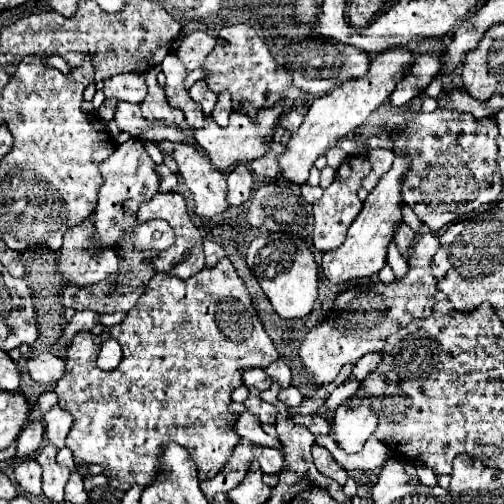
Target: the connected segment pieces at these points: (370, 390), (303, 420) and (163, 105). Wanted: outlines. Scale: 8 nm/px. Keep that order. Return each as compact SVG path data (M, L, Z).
M371 372L365 380L363 380L363 388L365 392L361 392L363 396L381 396L385 390L385 378L377 372Z
M297 414L295 418L293 418L297 424L303 424L311 434L315 434L315 436L329 436L329 432L331 432L331 422L329 422L329 418L325 418L325 416L321 416L321 414L305 414L305 416L301 416L301 414Z
M154 69L146 73L146 84L148 86L147 96L141 102L143 116L147 120L163 120L167 124L183 124L185 116L181 110L171 108L165 100L165 93L162 86L157 82L157 72Z

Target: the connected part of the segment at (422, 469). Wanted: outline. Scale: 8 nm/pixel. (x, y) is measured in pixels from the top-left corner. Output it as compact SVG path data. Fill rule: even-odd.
M415 464L415 467L419 480L422 484L429 487L438 486L437 478L430 468L427 468L427 466L421 466L419 464Z

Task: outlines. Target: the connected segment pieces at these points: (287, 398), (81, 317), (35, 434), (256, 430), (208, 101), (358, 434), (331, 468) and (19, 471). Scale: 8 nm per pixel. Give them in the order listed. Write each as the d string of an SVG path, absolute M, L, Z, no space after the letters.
M289 386L289 388L283 388L279 390L279 400L287 406L297 406L301 402L301 394L295 386Z
M81 310L73 316L73 320L65 326L65 332L63 332L63 344L67 346L71 342L71 338L81 332L81 330L93 330L97 324L99 324L99 316L97 312L89 312L89 310Z
M35 422L35 424L29 424L25 430L23 430L23 442L17 444L17 456L23 458L23 456L31 456L35 450L39 450L41 446L41 440L43 440L43 424L41 422Z
M249 412L239 414L239 418L237 418L237 422L235 422L235 430L237 430L237 434L239 434L241 438L247 438L247 440L251 440L251 442L257 444L257 446L267 446L267 448L277 448L277 450L283 448L281 442L279 442L279 438L269 436L269 434L261 428L261 422L257 420L257 416L253 416L253 414L249 414Z
M197 80L197 82L191 86L189 96L193 98L193 102L201 104L201 110L203 110L207 116L211 114L213 106L215 106L215 102L217 102L217 94L211 92L211 88L207 86L205 80Z
M367 400L357 408L341 404L335 410L333 436L337 446L347 454L361 452L363 444L375 432L375 428L377 428L377 414L371 412Z
M319 444L313 446L313 464L317 466L317 470L327 476L327 478L333 478L335 482L339 482L341 486L345 484L347 480L347 472L333 460L333 456Z
M27 458L15 466L15 480L29 494L33 494L33 496L43 494L43 490L41 490L41 466L35 458Z

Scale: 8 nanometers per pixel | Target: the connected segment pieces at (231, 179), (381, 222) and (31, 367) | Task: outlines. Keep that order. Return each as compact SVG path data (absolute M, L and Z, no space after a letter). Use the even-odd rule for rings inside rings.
M235 166L233 172L225 172L227 176L227 202L231 206L241 206L253 194L253 174L247 166Z
M395 158L391 170L387 174L383 174L383 178L375 186L375 190L367 196L361 214L355 218L355 222L351 224L351 228L347 232L345 242L339 248L323 254L323 272L333 284L341 284L341 282L347 282L353 278L371 276L385 266L387 244L393 238L395 224L401 222L401 208L399 208L403 204L401 178L405 176L407 168L409 168L409 160Z
M47 352L29 358L25 370L39 384L55 384L65 374L65 360Z

